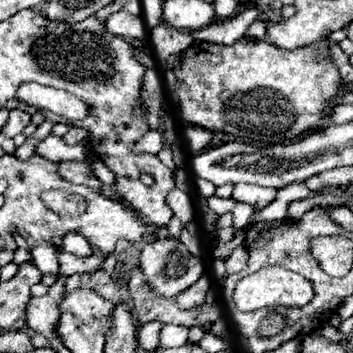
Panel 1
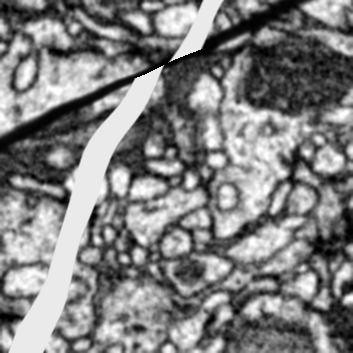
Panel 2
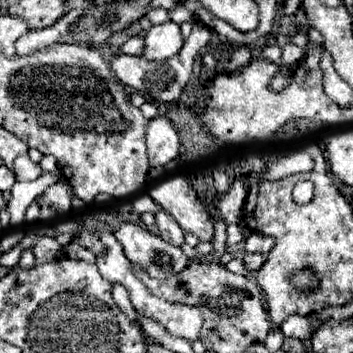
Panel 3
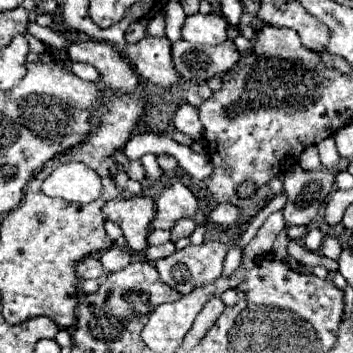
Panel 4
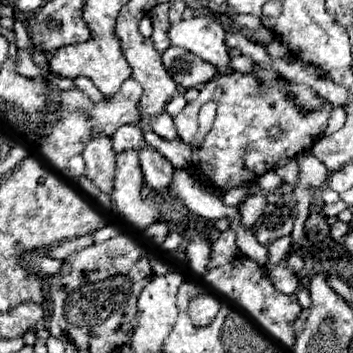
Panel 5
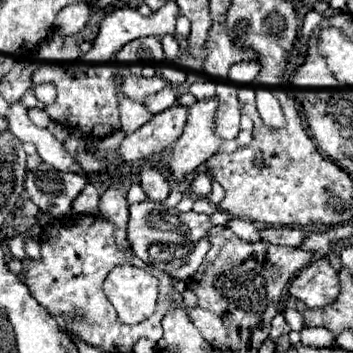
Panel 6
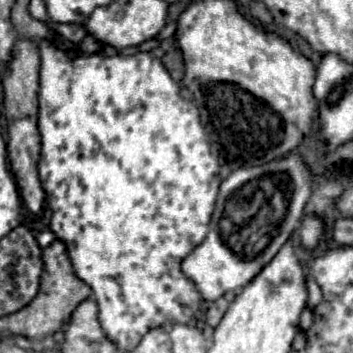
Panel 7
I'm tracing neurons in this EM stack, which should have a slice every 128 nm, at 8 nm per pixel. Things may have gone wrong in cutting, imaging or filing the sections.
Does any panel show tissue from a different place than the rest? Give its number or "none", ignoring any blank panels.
7

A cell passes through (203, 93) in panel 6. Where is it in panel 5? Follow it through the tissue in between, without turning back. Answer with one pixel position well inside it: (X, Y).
(129, 136)

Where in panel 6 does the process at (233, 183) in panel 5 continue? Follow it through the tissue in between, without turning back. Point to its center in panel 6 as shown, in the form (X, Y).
(91, 102)

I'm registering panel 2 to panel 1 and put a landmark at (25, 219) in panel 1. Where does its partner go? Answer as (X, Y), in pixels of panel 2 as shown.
(338, 248)

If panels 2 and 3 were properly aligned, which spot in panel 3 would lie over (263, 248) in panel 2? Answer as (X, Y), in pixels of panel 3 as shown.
(87, 225)

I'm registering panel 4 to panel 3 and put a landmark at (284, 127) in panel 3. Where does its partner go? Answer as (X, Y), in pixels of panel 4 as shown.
(73, 102)

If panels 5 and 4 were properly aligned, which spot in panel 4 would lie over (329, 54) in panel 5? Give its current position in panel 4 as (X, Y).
(338, 44)

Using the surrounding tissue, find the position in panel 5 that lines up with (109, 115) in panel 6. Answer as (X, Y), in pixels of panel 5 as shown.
(211, 154)

